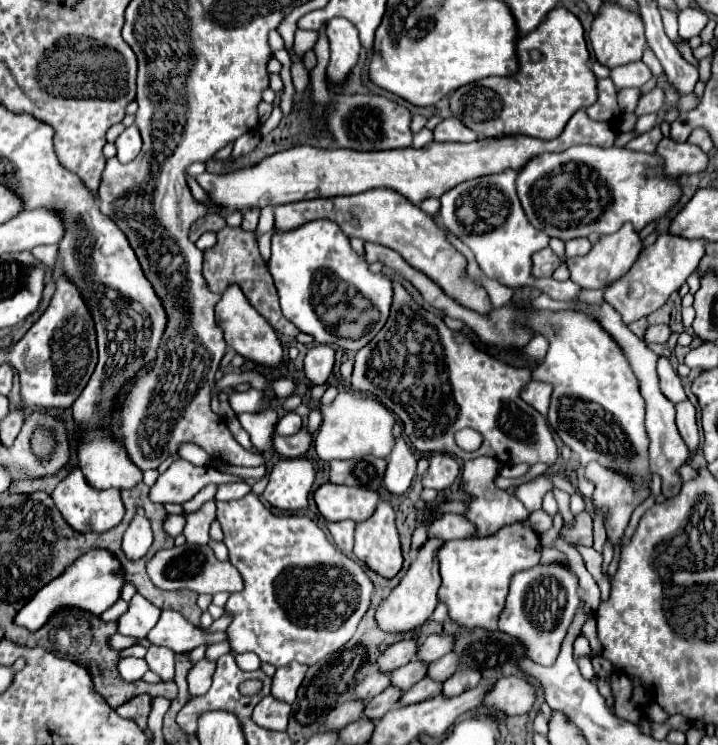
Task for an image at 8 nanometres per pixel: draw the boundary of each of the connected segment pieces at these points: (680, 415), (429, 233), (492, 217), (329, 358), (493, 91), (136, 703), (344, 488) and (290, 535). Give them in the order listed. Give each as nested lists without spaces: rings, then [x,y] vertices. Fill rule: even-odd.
[[[688,399],[676,405],[676,425],[678,425],[678,431],[684,439],[684,443],[688,445],[690,453],[696,453],[698,443],[700,443],[698,427],[696,427],[696,409]]]
[[[370,189],[360,195],[286,203],[286,205],[278,205],[278,209],[274,209],[274,215],[276,213],[278,213],[278,219],[274,225],[276,233],[284,233],[284,231],[300,227],[308,221],[330,219],[330,221],[338,223],[340,229],[344,231],[344,235],[348,235],[348,237],[360,237],[362,241],[374,241],[374,243],[394,249],[396,253],[400,253],[404,257],[404,261],[408,265],[426,273],[444,293],[450,293],[450,297],[454,297],[454,301],[462,303],[464,307],[468,307],[476,313],[486,313],[486,315],[492,311],[490,297],[486,295],[486,291],[480,285],[476,285],[468,277],[468,273],[466,273],[468,261],[448,241],[446,231],[430,215],[426,215],[420,207],[412,205],[400,193],[396,193],[392,189]],[[352,207],[362,209],[358,219],[356,219],[356,215],[350,213]]]
[[[512,169],[498,173],[498,175],[488,175],[480,177],[476,181],[462,183],[442,195],[440,203],[440,219],[442,225],[456,235],[464,245],[468,245],[476,257],[478,267],[486,273],[486,277],[500,281],[506,287],[518,289],[518,287],[534,287],[552,299],[568,301],[580,293],[580,287],[576,283],[568,281],[556,281],[556,279],[536,279],[532,275],[532,255],[538,253],[540,249],[548,247],[550,239],[534,229],[522,207],[520,199],[516,195],[516,189],[500,189],[502,187],[512,187],[516,183],[516,173]]]
[[[314,345],[304,357],[304,373],[314,385],[328,381],[334,367],[334,349],[330,345]]]
[[[566,7],[552,9],[546,19],[528,35],[518,41],[520,71],[514,77],[486,77],[456,89],[450,97],[450,111],[480,137],[502,137],[502,135],[528,135],[536,139],[556,139],[566,121],[574,111],[590,107],[598,99],[598,79],[588,67],[590,53],[584,41],[582,23]]]
[[[138,695],[138,697],[126,701],[124,705],[120,705],[116,711],[122,717],[128,717],[134,723],[138,723],[140,729],[146,729],[146,719],[148,719],[148,713],[150,713],[150,701],[152,701],[150,695]]]
[[[324,483],[314,491],[318,511],[328,521],[366,521],[374,513],[378,499],[376,491],[334,483]]]
[[[248,493],[238,501],[216,501],[216,505],[216,519],[224,531],[230,563],[238,565],[238,571],[244,577],[244,591],[230,595],[224,605],[224,615],[232,617],[232,623],[226,629],[232,651],[252,651],[262,663],[270,663],[278,669],[292,661],[314,665],[346,645],[370,607],[372,581],[366,571],[354,559],[338,551],[312,519],[300,515],[282,515],[280,519],[264,507],[254,493]]]

